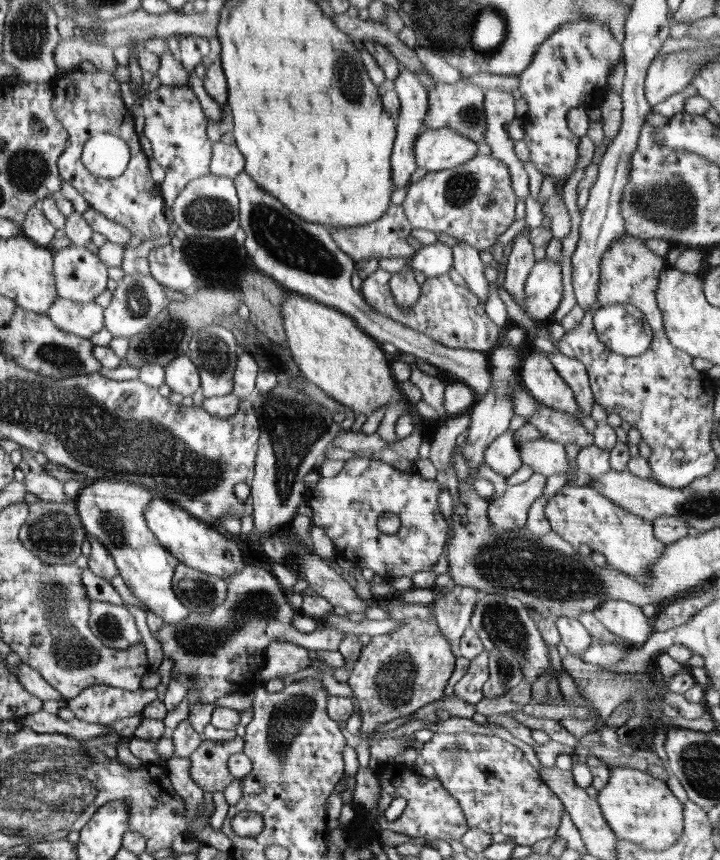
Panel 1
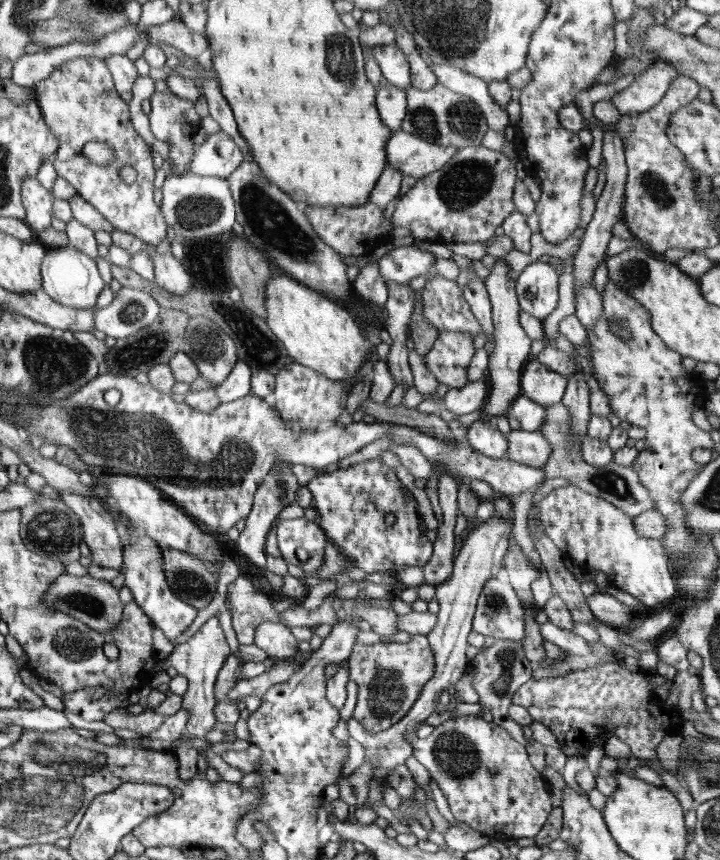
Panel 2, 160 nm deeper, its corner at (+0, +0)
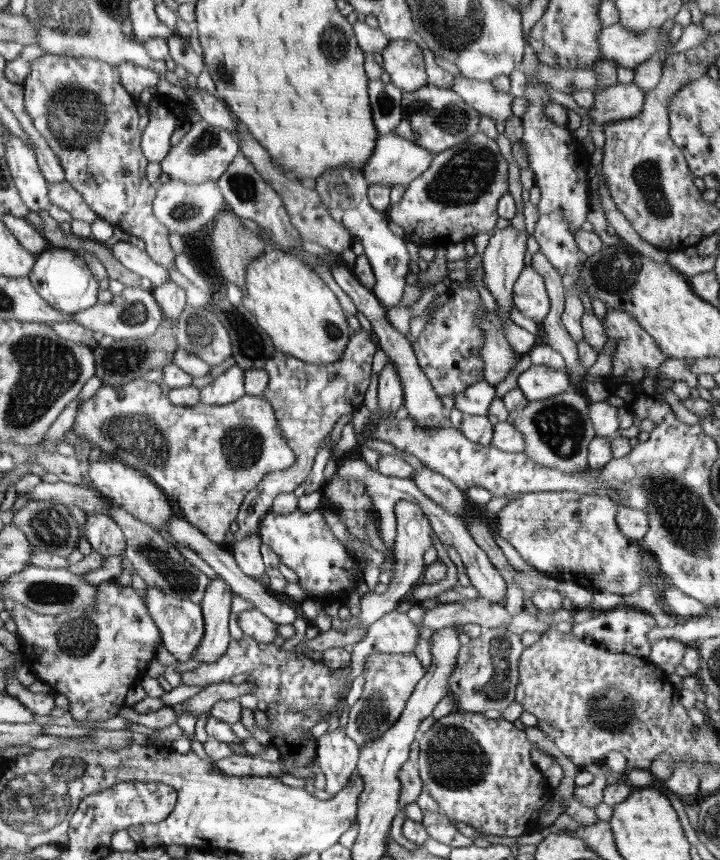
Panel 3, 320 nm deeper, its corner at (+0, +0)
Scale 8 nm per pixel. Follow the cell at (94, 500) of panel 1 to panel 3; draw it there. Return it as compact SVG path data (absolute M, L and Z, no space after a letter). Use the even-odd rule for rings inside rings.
M147 587L145 605L149 610L150 618L154 619L154 624L158 628L161 636L161 644L166 647L169 653L174 655L178 663L184 663L190 660L194 651L198 649L202 637L204 637L204 619L201 605L193 604L188 599L176 596L168 596L165 592L157 588ZM192 626L192 632L190 632Z

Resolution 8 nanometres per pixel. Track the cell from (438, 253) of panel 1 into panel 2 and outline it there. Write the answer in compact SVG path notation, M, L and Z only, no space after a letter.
M403 241L377 260L376 264L386 283L406 285L413 278L426 277L428 272L434 272L435 260L432 253L418 249L409 241Z

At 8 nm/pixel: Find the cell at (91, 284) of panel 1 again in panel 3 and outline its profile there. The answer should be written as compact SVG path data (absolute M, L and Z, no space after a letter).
M51 248L37 255L37 262L33 272L29 274L29 280L36 288L38 295L60 312L77 313L99 302L97 300L100 287L98 281L94 279L94 274L82 255L70 249Z

